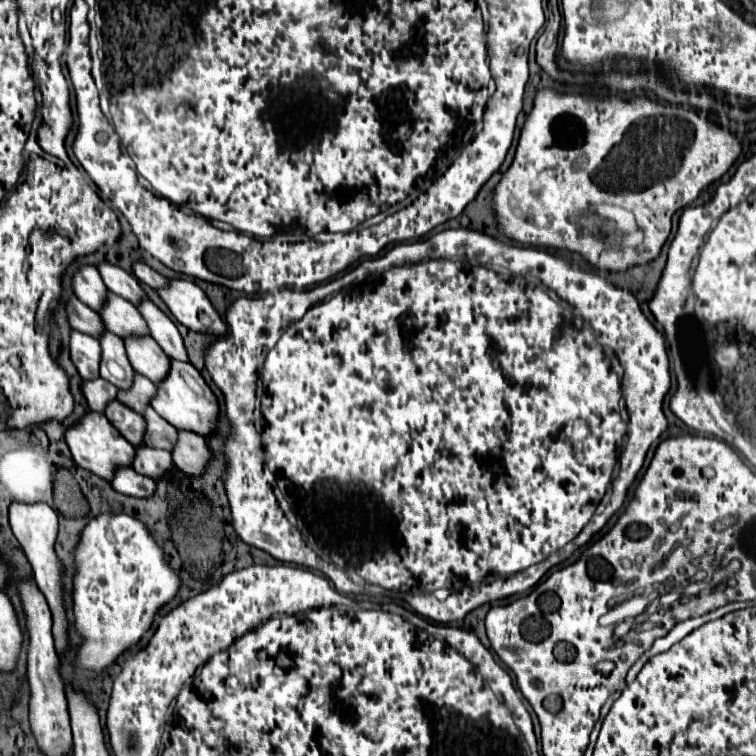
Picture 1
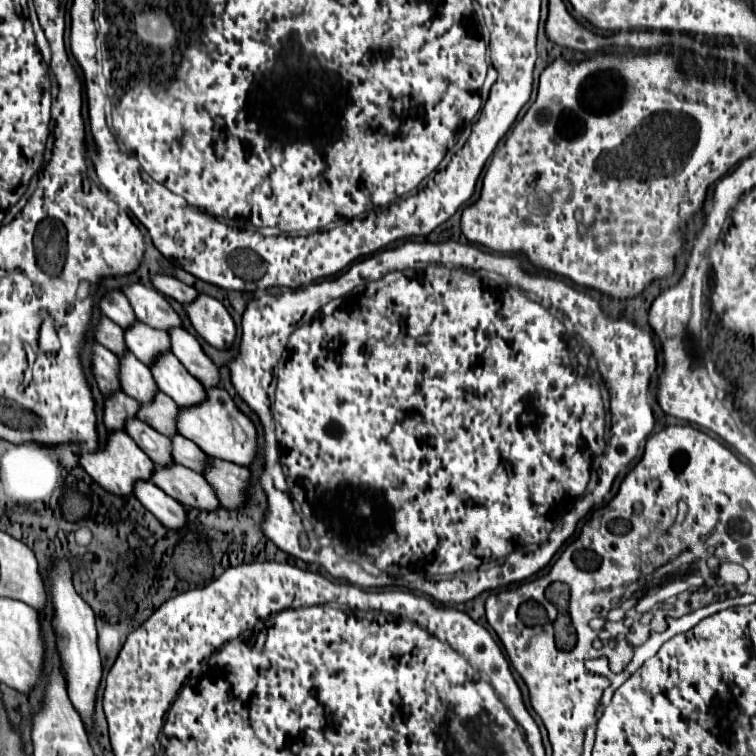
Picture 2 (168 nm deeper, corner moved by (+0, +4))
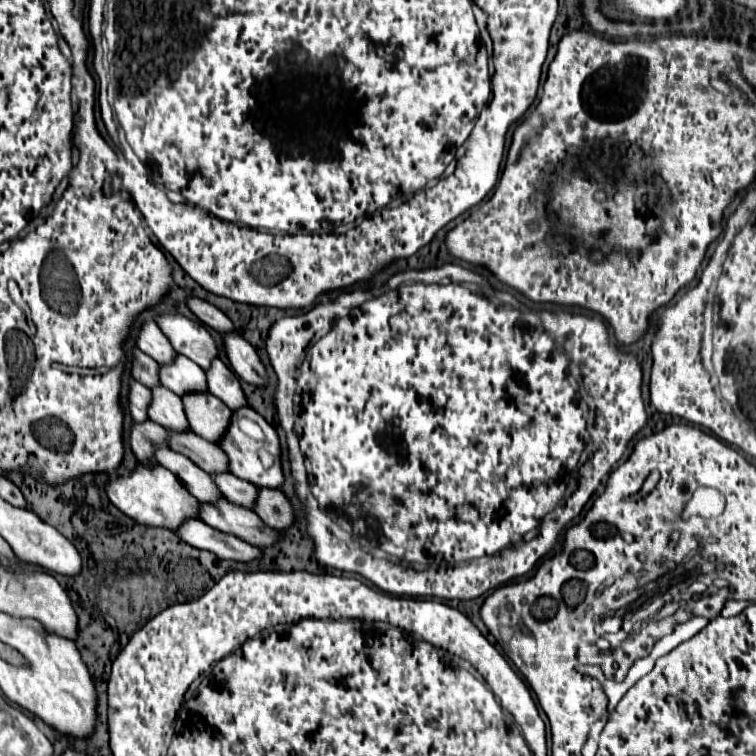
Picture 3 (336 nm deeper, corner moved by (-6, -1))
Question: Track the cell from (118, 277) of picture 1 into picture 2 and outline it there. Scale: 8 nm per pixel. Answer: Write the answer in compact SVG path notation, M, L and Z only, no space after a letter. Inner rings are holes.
M134 283L134 285L124 287L124 293L130 299L130 303L136 311L136 317L140 321L144 321L146 325L152 325L154 329L164 329L164 331L182 327L180 315L172 309L172 305L166 301L166 297L162 293L158 293L156 289Z

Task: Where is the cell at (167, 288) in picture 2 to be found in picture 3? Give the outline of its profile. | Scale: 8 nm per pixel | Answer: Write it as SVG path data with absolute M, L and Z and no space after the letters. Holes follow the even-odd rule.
M188 296L188 298L186 298L186 304L188 304L188 308L190 308L204 324L212 326L214 330L218 330L218 332L230 332L230 330L234 328L232 322L230 322L230 318L228 318L220 308L212 306L210 302L200 300L200 298L196 298L196 296Z

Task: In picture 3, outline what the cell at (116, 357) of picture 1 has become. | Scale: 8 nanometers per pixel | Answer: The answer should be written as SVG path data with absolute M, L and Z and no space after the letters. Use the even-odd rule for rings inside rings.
M154 386L150 388L150 392L152 392L152 400L148 404L150 420L158 422L164 428L174 426L174 430L178 430L178 426L188 426L186 414L182 410L182 398L178 394L164 386Z

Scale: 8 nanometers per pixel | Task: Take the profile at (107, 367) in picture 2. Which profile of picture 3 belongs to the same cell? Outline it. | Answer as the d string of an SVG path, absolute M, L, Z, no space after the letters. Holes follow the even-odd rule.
M130 378L130 382L128 382L128 414L132 416L132 420L142 422L142 418L148 418L146 402L150 402L150 390L144 384L140 384L138 380Z

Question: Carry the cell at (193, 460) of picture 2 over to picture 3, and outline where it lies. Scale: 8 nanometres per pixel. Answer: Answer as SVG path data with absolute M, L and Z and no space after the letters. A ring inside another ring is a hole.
M214 472L210 476L212 476L216 488L226 498L230 498L232 502L242 502L242 506L250 508L250 502L254 500L254 490L256 490L254 484L250 484L250 482L242 480L242 478L236 478L230 472Z

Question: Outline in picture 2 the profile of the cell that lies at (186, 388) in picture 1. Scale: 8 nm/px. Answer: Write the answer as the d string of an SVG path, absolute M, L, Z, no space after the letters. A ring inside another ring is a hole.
M206 389L208 399L196 407L180 409L178 415L178 431L180 435L194 441L206 455L220 457L222 461L232 461L242 467L250 467L256 459L256 427L234 403L234 399L228 395L228 391L222 389Z

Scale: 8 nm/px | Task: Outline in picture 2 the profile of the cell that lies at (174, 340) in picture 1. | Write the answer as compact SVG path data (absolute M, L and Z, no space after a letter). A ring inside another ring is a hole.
M172 329L170 339L172 339L172 353L202 385L220 385L218 367L210 361L210 357L204 353L194 335L190 335L186 329Z

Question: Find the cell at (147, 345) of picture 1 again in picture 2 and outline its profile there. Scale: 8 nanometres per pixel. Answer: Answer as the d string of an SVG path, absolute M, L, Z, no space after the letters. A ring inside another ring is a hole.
M164 353L152 365L152 375L158 387L176 401L176 405L196 405L204 401L204 387L196 381L172 353Z

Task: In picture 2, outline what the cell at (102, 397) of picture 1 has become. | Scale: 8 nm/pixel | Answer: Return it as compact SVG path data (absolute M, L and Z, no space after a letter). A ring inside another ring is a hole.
M118 391L104 403L104 425L110 431L122 431L128 417L136 417L136 409L140 409L140 403L132 401L124 391Z

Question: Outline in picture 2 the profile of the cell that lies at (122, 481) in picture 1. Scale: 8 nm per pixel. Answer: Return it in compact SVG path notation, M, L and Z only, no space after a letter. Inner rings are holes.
M138 481L136 497L166 529L182 529L186 525L188 513L184 509L184 505L180 505L176 499L168 497L154 483Z

